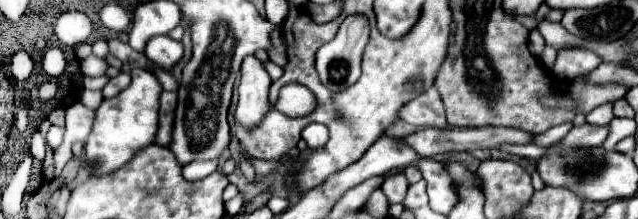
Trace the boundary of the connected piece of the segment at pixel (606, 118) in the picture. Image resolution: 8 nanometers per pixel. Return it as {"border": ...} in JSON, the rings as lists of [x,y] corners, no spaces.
{"border":[[[601,104],[587,114],[587,122],[597,124],[597,126],[607,126],[613,118],[615,118],[613,116],[613,104]]]}

